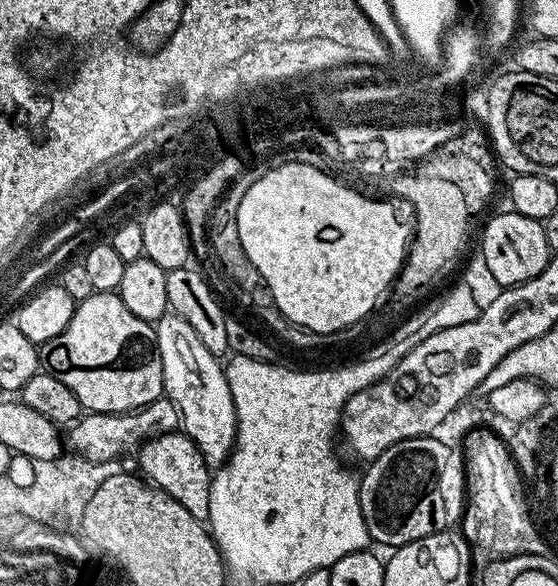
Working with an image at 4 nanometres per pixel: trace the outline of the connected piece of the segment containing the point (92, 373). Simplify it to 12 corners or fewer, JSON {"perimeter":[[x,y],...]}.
{"perimeter":[[94,292],[38,347],[89,412],[162,399],[154,325]]}

